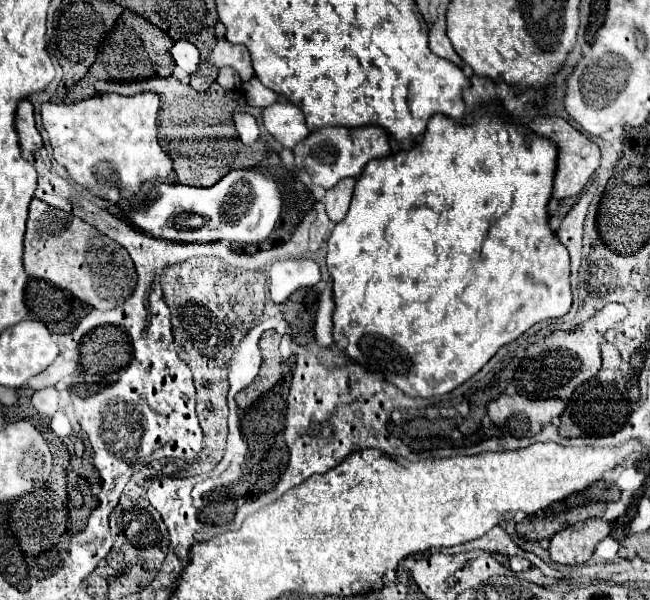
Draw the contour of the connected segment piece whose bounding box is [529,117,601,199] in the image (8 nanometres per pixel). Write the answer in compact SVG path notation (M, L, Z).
M537 117L531 121L529 129L533 133L539 133L539 137L553 141L557 147L557 169L555 169L555 177L553 177L551 197L553 199L567 199L567 197L581 193L581 189L587 185L587 181L593 177L593 173L599 167L599 161L601 161L599 147L593 141L589 141L585 135L581 135L577 129L573 129L561 117Z

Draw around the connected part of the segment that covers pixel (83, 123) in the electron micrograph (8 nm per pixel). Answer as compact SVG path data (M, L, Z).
M97 93L77 103L43 103L43 127L49 133L53 157L85 189L111 203L131 197L145 181L165 179L171 173L171 157L157 141L157 93L125 97L119 93Z

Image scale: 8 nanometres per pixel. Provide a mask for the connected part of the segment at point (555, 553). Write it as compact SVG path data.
M587 519L555 533L549 545L551 559L561 565L583 565L591 559L599 541L609 535L611 527L603 519Z

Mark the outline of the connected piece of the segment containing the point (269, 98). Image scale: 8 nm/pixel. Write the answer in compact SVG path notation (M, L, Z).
M257 77L243 83L243 93L245 93L247 103L255 107L269 107L277 101L277 95L271 89L267 89Z

